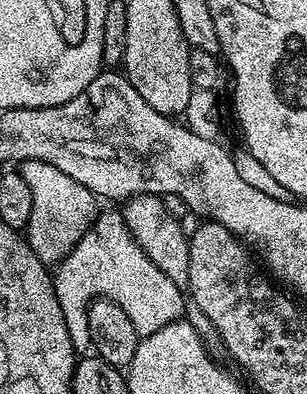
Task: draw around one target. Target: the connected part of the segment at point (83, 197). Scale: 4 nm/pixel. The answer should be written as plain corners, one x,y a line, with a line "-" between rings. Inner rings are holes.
27,158
20,163
19,172
31,188
31,220
25,226
24,237
41,262
50,268
56,267
93,227
99,213
99,199
83,188
81,180
74,178
68,169
52,162

